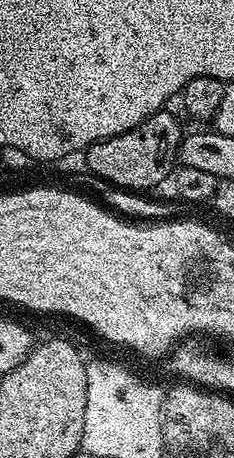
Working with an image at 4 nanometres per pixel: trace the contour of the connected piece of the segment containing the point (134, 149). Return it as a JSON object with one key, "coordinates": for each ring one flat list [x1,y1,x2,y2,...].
{"coordinates":[[167,108,160,109,138,123,138,127,89,145,87,172,120,189,152,191,148,189,163,186,177,168,180,140,186,135,185,130,180,130,179,119,168,112]]}

